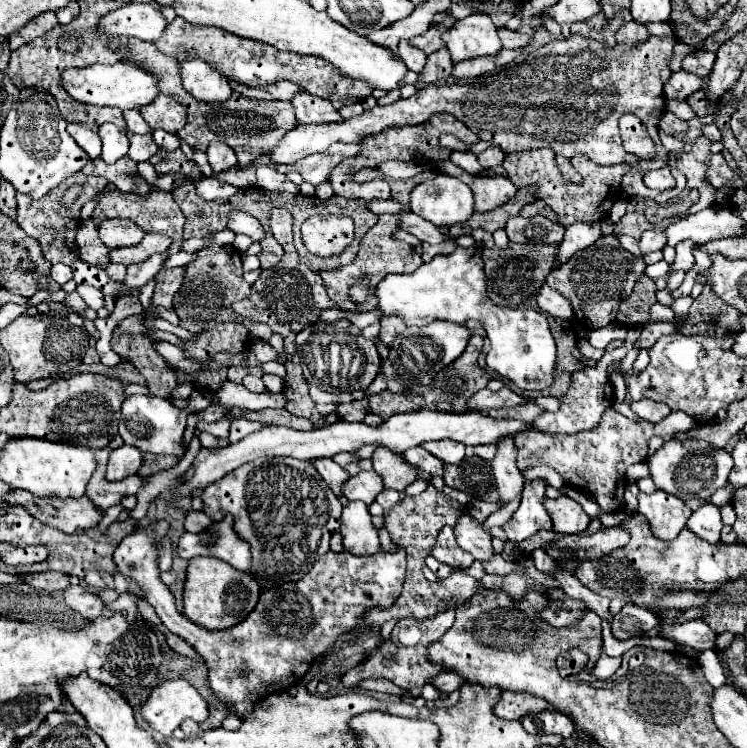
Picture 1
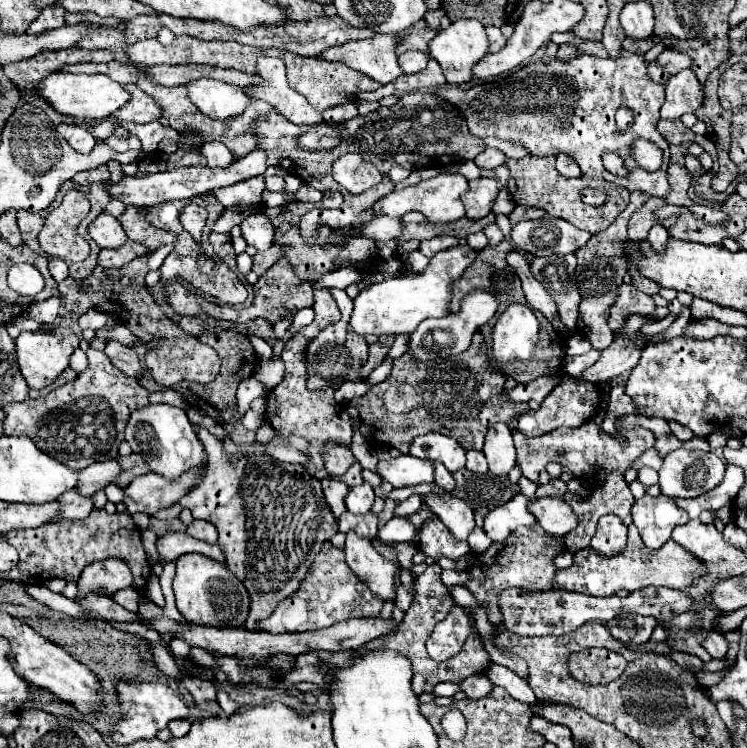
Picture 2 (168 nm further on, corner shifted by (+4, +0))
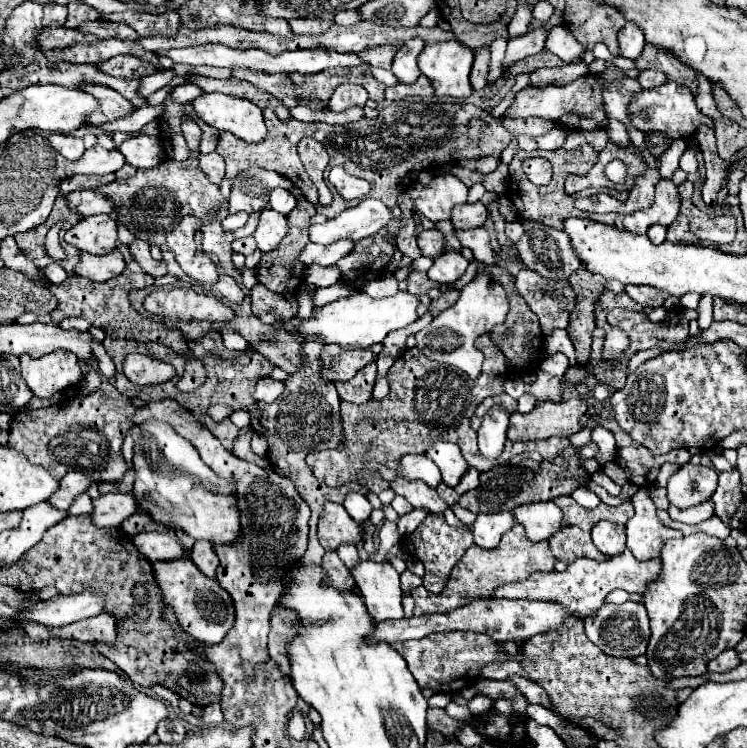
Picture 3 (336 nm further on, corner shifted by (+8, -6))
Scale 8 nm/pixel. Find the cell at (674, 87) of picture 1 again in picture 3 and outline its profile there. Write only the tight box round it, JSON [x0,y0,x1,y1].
[629,83,713,139]

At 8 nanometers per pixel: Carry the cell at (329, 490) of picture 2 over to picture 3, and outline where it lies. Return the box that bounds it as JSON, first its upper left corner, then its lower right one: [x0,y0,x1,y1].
[319,503,361,551]

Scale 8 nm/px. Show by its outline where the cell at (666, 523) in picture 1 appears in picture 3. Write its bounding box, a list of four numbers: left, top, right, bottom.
[627,489,681,561]

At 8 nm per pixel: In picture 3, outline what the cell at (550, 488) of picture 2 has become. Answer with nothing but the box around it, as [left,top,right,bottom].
[459,447,591,513]

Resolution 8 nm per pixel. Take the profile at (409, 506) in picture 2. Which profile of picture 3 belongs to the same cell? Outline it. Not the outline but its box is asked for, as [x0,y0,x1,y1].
[373,521,399,563]

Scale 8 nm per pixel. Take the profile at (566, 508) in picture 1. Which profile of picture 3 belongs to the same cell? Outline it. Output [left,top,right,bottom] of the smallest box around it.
[513,503,563,541]

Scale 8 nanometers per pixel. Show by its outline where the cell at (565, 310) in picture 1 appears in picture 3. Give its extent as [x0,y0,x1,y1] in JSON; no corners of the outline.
[545,329,577,367]

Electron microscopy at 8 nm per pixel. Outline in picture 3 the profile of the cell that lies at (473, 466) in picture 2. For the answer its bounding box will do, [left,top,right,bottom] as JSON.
[455,467,479,495]

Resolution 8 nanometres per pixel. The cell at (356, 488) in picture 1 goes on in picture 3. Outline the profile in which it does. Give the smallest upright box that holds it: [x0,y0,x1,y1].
[343,493,373,523]

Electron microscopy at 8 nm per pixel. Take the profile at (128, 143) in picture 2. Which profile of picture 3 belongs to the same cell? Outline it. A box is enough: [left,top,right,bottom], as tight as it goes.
[119,135,165,169]

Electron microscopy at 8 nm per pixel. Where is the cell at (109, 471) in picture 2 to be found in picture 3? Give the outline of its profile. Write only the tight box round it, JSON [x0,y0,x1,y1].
[47,471,93,511]

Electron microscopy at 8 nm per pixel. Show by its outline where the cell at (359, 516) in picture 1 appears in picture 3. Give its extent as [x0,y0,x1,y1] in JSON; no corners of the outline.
[351,561,403,623]

